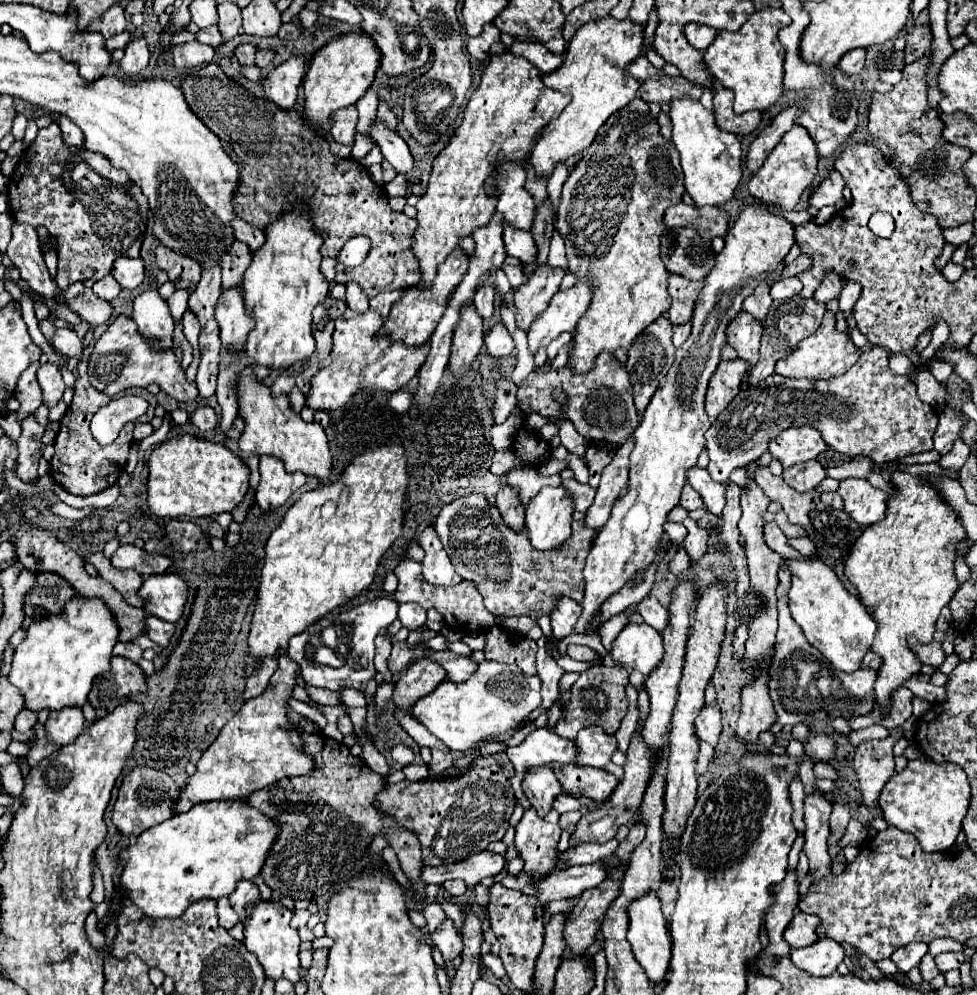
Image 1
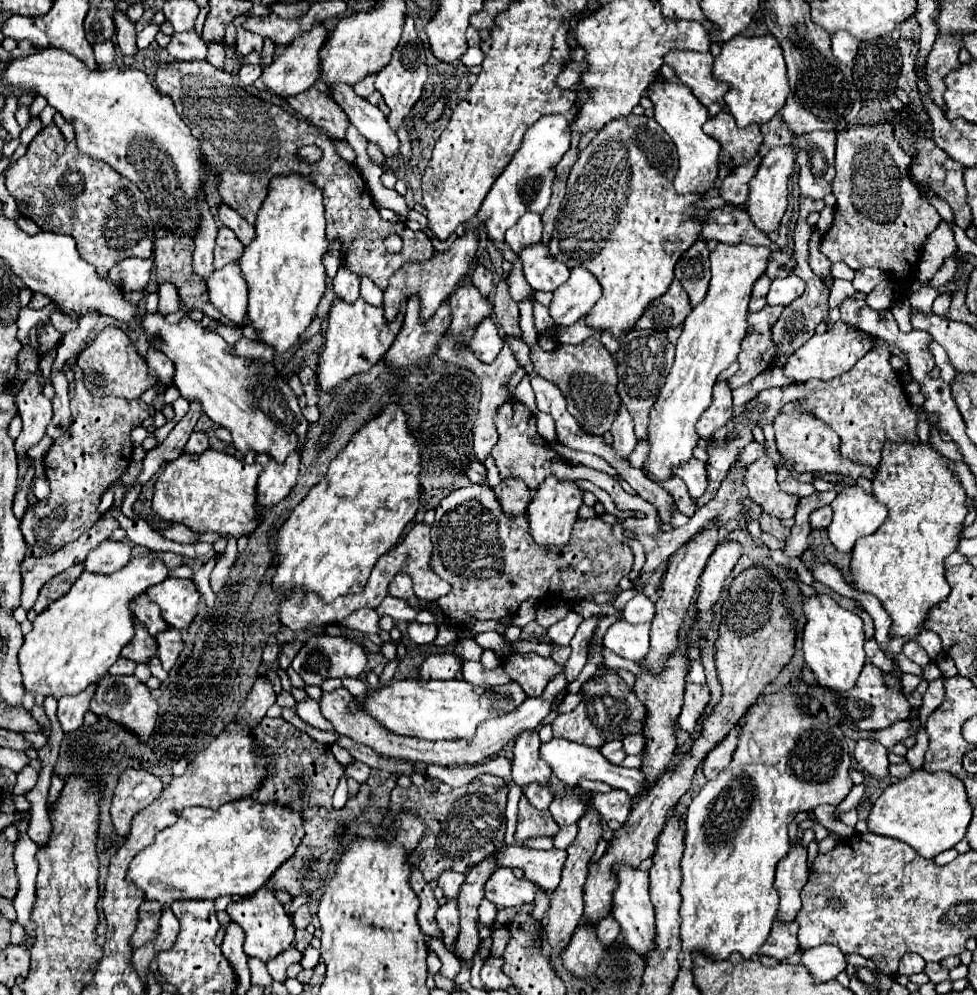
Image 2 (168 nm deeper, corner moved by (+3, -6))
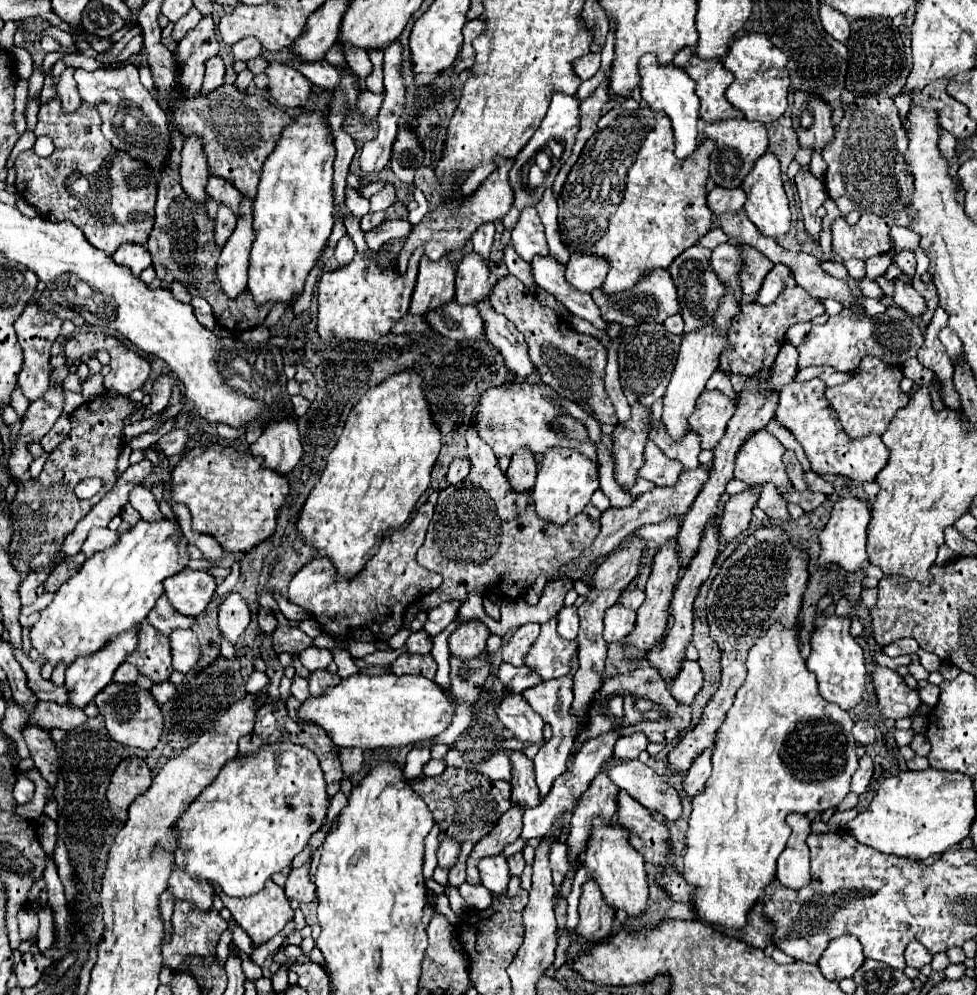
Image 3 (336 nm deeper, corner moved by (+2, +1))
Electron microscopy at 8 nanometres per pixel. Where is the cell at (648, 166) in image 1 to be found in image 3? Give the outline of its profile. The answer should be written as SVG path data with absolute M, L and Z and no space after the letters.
M616 106L612 108L610 112L606 112L600 120L598 120L598 128L596 132L592 134L592 138L586 142L578 162L574 164L574 168L570 170L566 182L564 182L564 188L562 188L562 194L560 194L560 200L558 200L558 224L560 224L560 238L564 242L564 246L570 250L570 254L574 252L584 252L584 254L592 254L592 256L600 256L604 258L608 264L610 264L610 272L604 280L604 286L602 290L606 294L614 294L614 292L622 292L622 290L630 290L630 286L636 286L638 278L642 278L642 274L650 274L650 270L656 270L656 268L668 268L676 256L680 256L686 248L698 244L698 240L710 232L712 228L712 212L708 210L708 202L706 202L706 180L708 180L708 156L712 152L712 142L710 140L704 140L696 154L692 154L690 158L686 160L678 160L674 156L674 138L672 138L672 126L670 126L670 120L666 114L658 112L654 116L654 112L650 108L638 108L636 112L630 112L622 106Z

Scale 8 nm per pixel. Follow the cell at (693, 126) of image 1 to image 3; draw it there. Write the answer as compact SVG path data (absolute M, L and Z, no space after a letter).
M646 54L640 64L640 76L642 76L642 82L640 82L640 92L642 92L642 98L648 102L648 106L654 110L654 112L666 112L670 122L672 122L672 128L674 128L674 138L676 138L676 156L678 158L688 158L694 154L694 150L700 146L702 138L700 138L700 132L698 132L698 120L700 120L700 100L698 96L694 94L694 88L696 88L696 82L682 70L682 68L676 68L672 64L668 66L660 66L656 56L654 54Z

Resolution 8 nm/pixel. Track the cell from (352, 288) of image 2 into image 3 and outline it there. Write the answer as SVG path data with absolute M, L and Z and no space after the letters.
M344 234L340 240L338 240L338 246L336 246L336 252L334 252L334 258L338 260L340 266L344 266L346 262L352 262L356 254L356 246L352 242L352 238L348 234Z

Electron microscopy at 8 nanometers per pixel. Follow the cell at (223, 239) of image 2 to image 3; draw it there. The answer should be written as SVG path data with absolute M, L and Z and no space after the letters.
M220 206L218 216L214 220L214 240L216 240L218 248L222 248L226 244L226 240L234 232L234 226L236 226L234 212L228 206Z

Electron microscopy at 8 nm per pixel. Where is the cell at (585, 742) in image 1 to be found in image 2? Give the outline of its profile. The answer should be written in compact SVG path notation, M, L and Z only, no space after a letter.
M609 741L601 747L601 753L605 755L605 759L609 759L611 763L619 765L627 755L625 755L625 749L623 749L623 743L621 741Z

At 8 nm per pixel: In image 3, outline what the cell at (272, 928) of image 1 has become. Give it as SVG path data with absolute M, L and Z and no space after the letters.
M274 880L266 882L264 890L250 898L230 898L222 892L218 896L254 944L268 942L294 918L284 888L274 884Z

